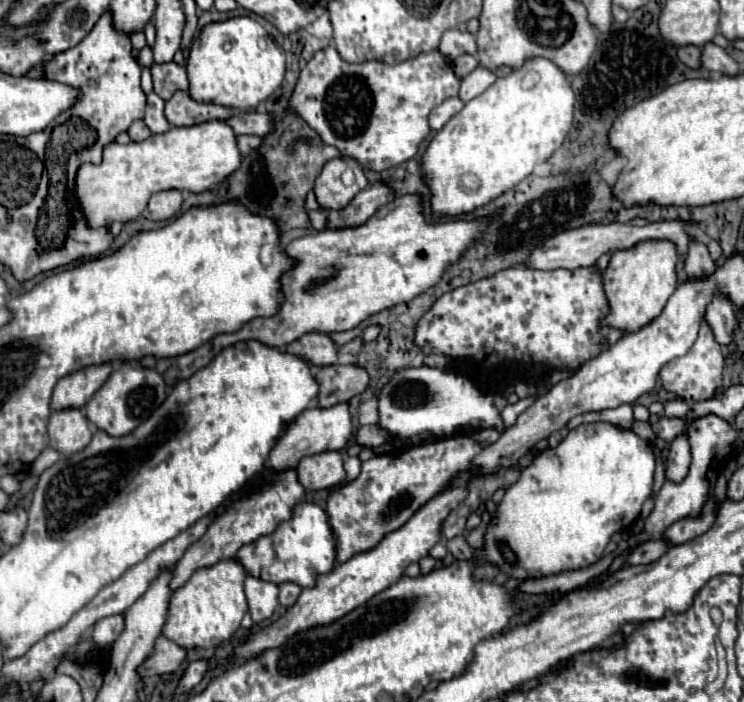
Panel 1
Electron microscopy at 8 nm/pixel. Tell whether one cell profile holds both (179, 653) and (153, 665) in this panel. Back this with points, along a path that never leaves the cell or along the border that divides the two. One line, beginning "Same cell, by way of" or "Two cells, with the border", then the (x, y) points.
Same cell, by way of (166, 656)

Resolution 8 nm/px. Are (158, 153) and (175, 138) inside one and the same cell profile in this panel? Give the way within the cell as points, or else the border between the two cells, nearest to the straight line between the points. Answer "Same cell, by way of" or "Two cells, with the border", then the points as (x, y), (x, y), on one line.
Same cell, by way of (165, 153)

